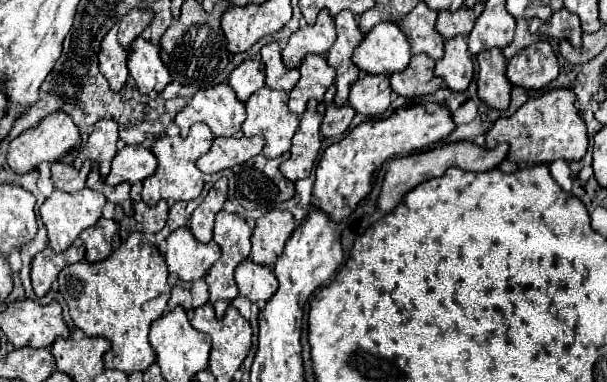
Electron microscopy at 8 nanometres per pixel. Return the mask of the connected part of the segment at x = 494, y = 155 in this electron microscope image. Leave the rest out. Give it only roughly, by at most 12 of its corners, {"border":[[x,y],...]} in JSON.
{"border":[[471,141],[389,161],[377,209],[391,213],[419,183],[451,165],[495,169],[509,153]]}

